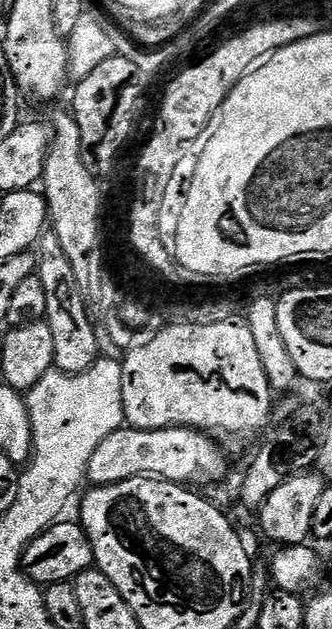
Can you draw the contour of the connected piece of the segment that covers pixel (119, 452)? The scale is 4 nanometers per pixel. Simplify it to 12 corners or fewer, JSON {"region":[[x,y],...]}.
{"region":[[195,427],[100,441],[91,484],[157,477],[210,483],[226,471],[217,438]]}

